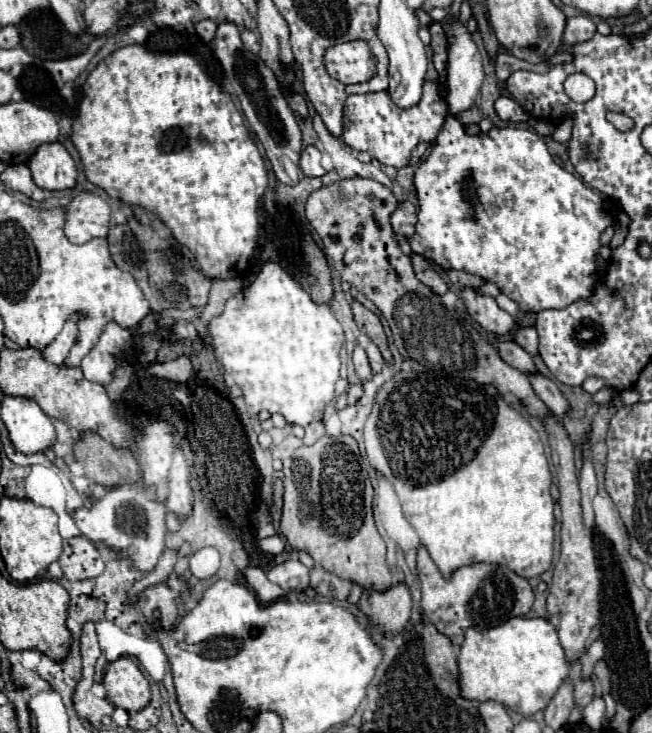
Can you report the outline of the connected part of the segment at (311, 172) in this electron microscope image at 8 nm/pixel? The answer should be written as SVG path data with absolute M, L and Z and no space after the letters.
M305 147L301 151L301 161L299 161L301 173L307 177L323 177L325 169L321 167L321 153L317 147Z

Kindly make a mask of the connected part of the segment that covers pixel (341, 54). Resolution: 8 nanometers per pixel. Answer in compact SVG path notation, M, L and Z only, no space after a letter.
M365 41L341 43L333 49L327 49L325 67L329 75L341 83L363 83L375 71L375 63L369 57L369 47Z

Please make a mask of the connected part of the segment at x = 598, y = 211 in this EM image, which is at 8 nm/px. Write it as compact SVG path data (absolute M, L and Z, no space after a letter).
M447 115L445 125L441 129L441 133L437 135L437 145L433 147L431 155L427 157L427 161L421 163L421 167L415 173L415 191L417 191L417 205L419 205L419 221L417 221L417 231L413 235L413 239L409 241L413 253L423 255L425 259L429 259L431 263L435 263L439 269L449 271L449 269L457 269L457 271L465 271L465 273L473 273L483 277L485 281L495 283L501 293L505 293L507 297L511 297L513 301L517 301L517 305L521 307L521 311L543 311L543 309L563 309L575 301L587 299L593 291L595 291L595 259L599 255L601 249L601 233L607 229L607 225L611 225L609 215L605 215L607 205L605 205L605 197L585 185L581 179L573 177L571 173L567 173L565 169L561 169L559 165L553 163L545 143L539 139L537 133L533 133L531 129L517 129L517 127L493 127L489 133L479 133L479 135L467 135L461 127L461 123L457 121L457 117Z

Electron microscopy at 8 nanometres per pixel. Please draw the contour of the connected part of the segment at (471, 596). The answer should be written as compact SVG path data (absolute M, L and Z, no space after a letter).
M423 545L417 549L417 573L421 581L423 613L443 635L451 639L453 645L463 643L465 629L469 627L491 629L497 627L497 619L499 625L503 625L513 617L527 615L535 599L529 581L505 565L473 563L455 569L449 577L443 577Z

